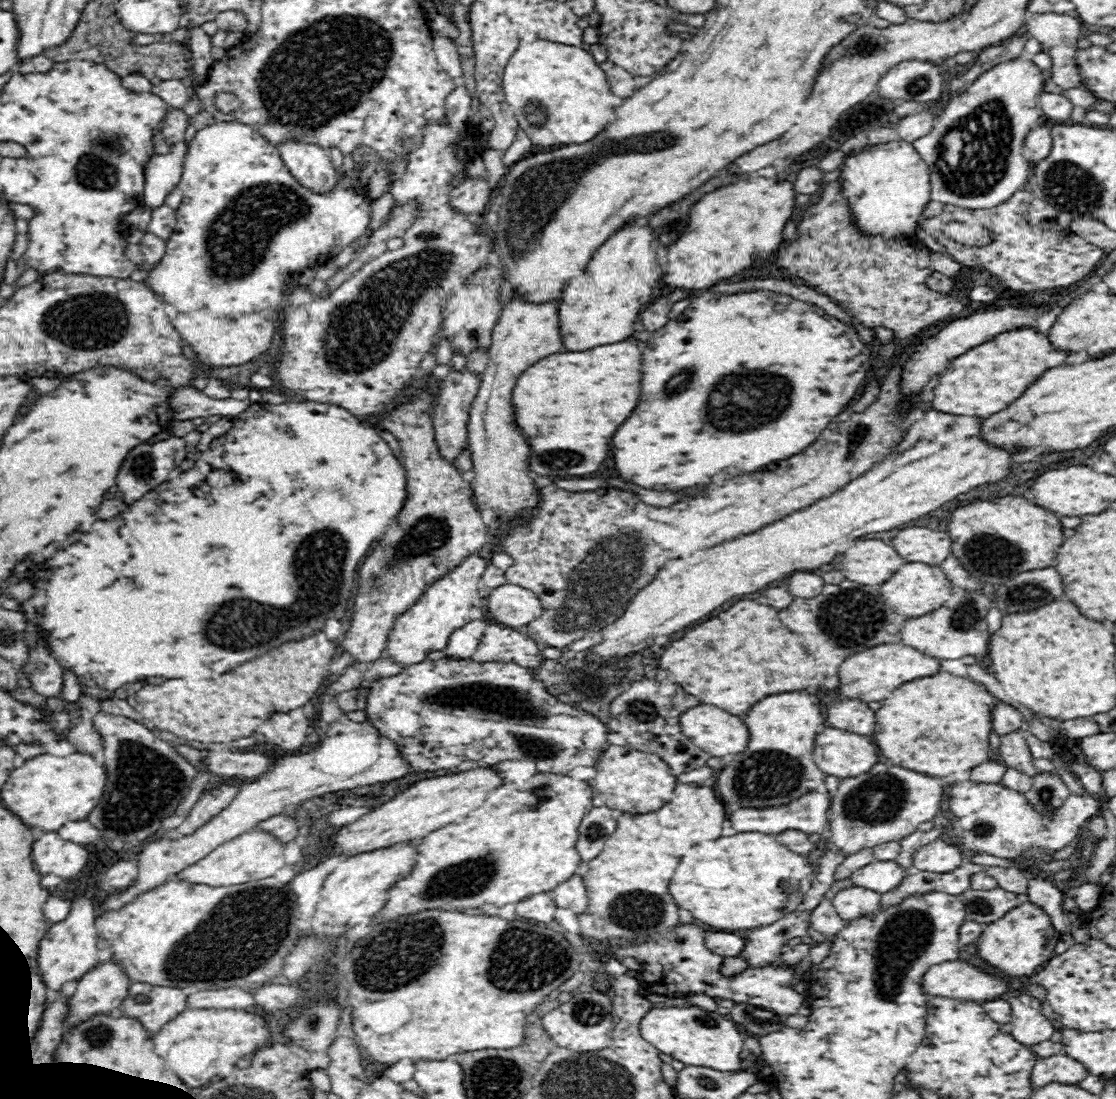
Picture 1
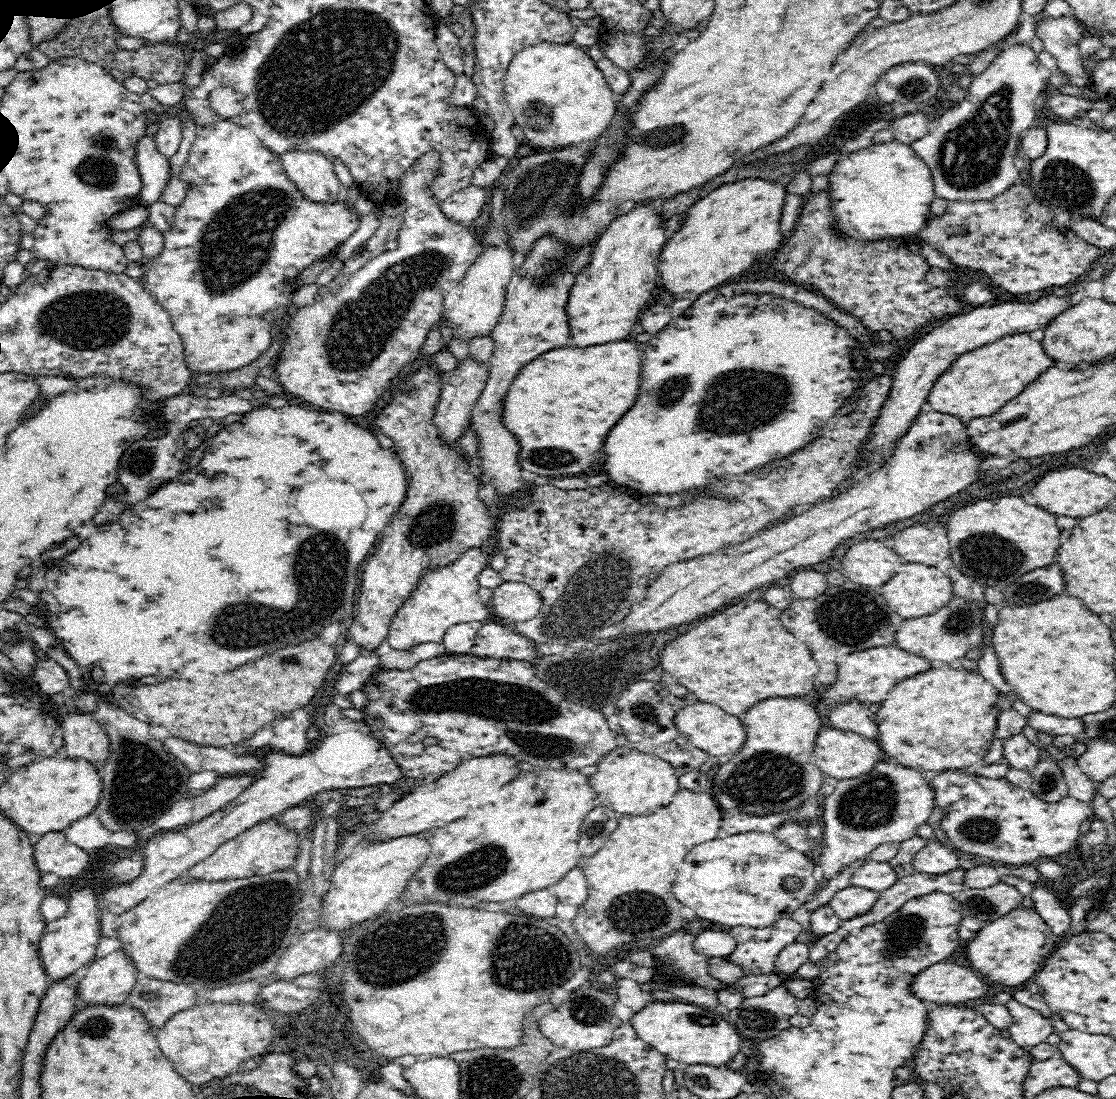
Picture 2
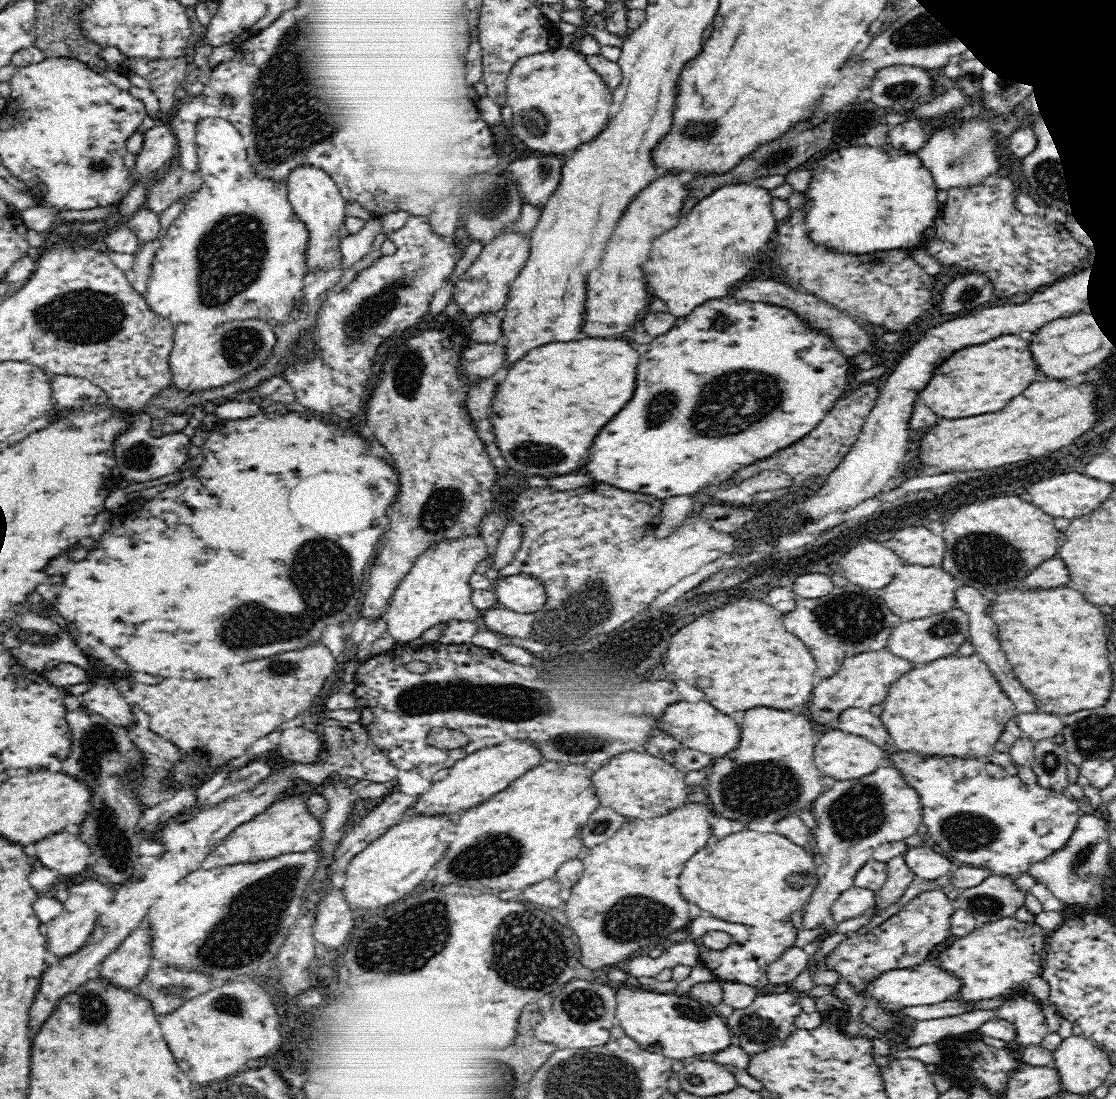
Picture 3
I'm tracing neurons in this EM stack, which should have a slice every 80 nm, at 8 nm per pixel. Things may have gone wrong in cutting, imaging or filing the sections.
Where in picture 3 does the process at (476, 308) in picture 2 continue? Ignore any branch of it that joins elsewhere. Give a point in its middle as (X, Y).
(485, 287)

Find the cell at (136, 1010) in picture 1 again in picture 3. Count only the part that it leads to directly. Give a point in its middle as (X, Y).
(168, 987)

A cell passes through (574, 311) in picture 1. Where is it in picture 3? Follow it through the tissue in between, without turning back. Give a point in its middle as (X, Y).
(617, 294)

